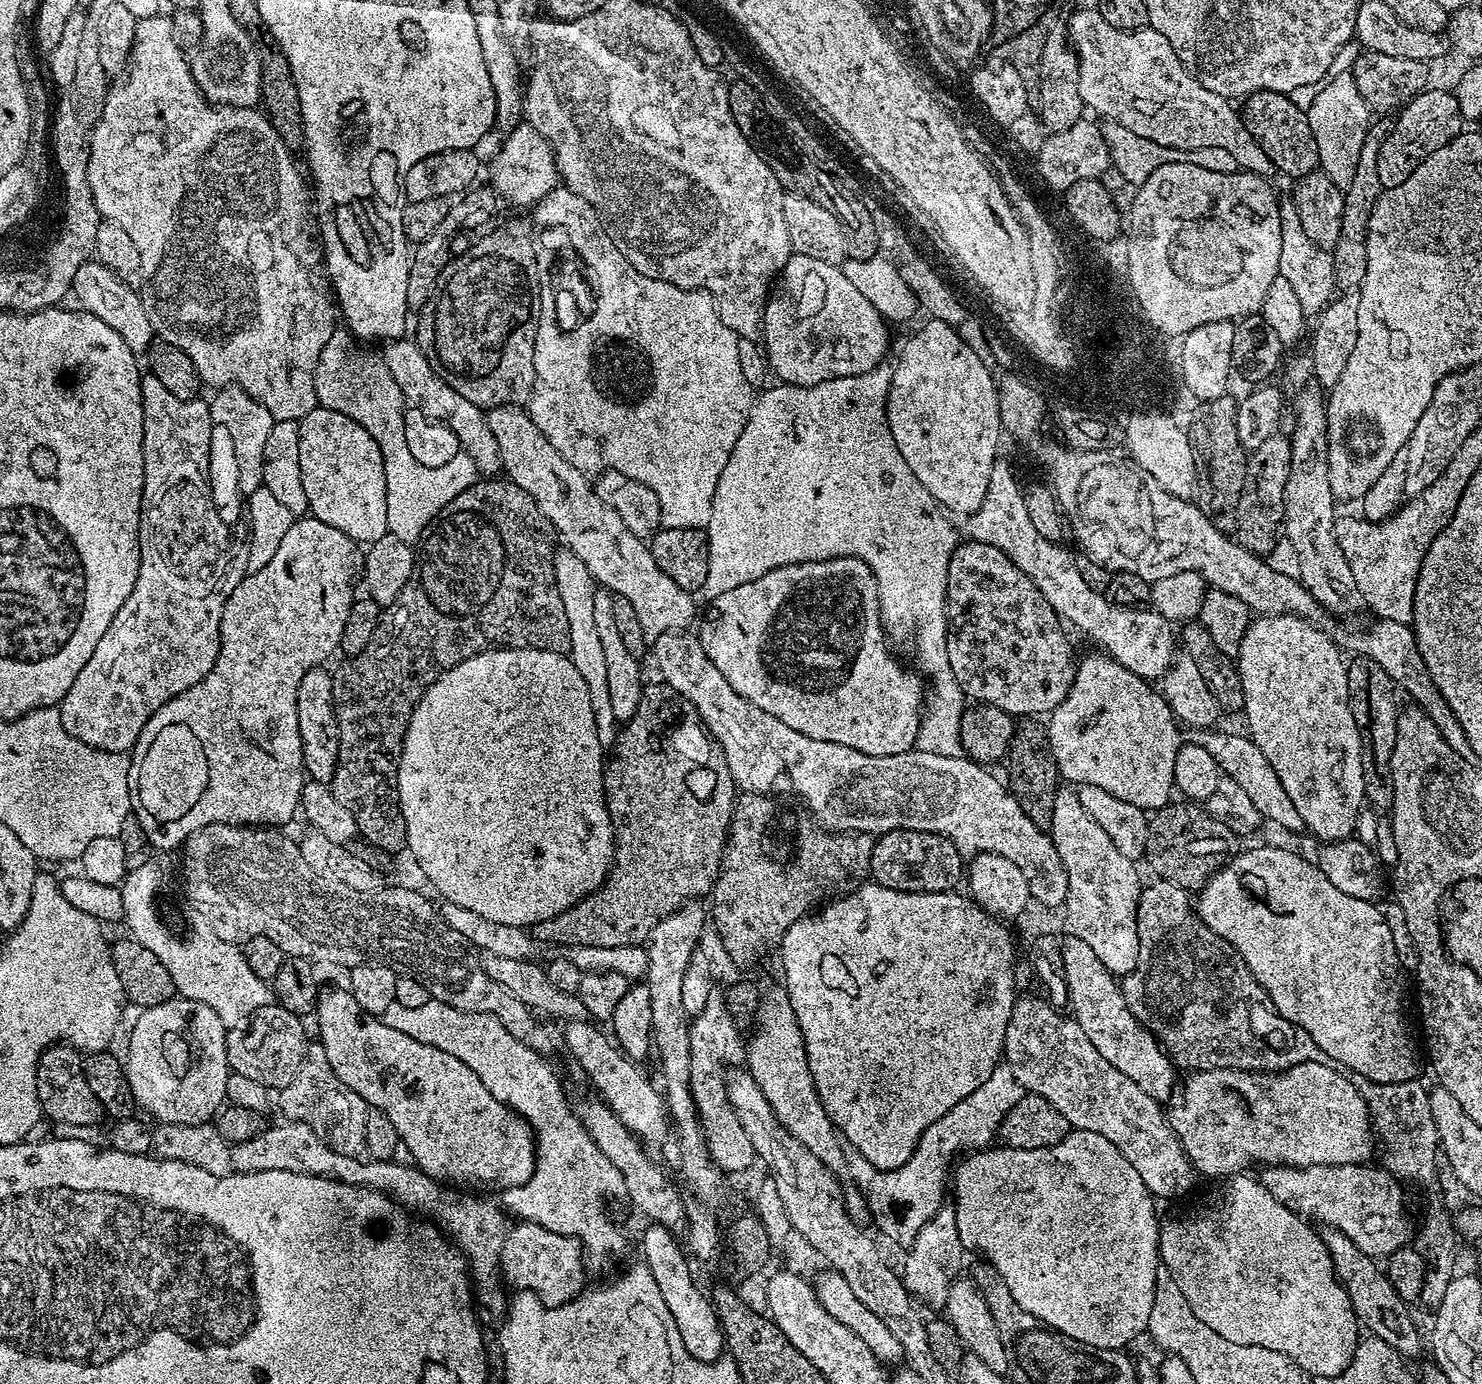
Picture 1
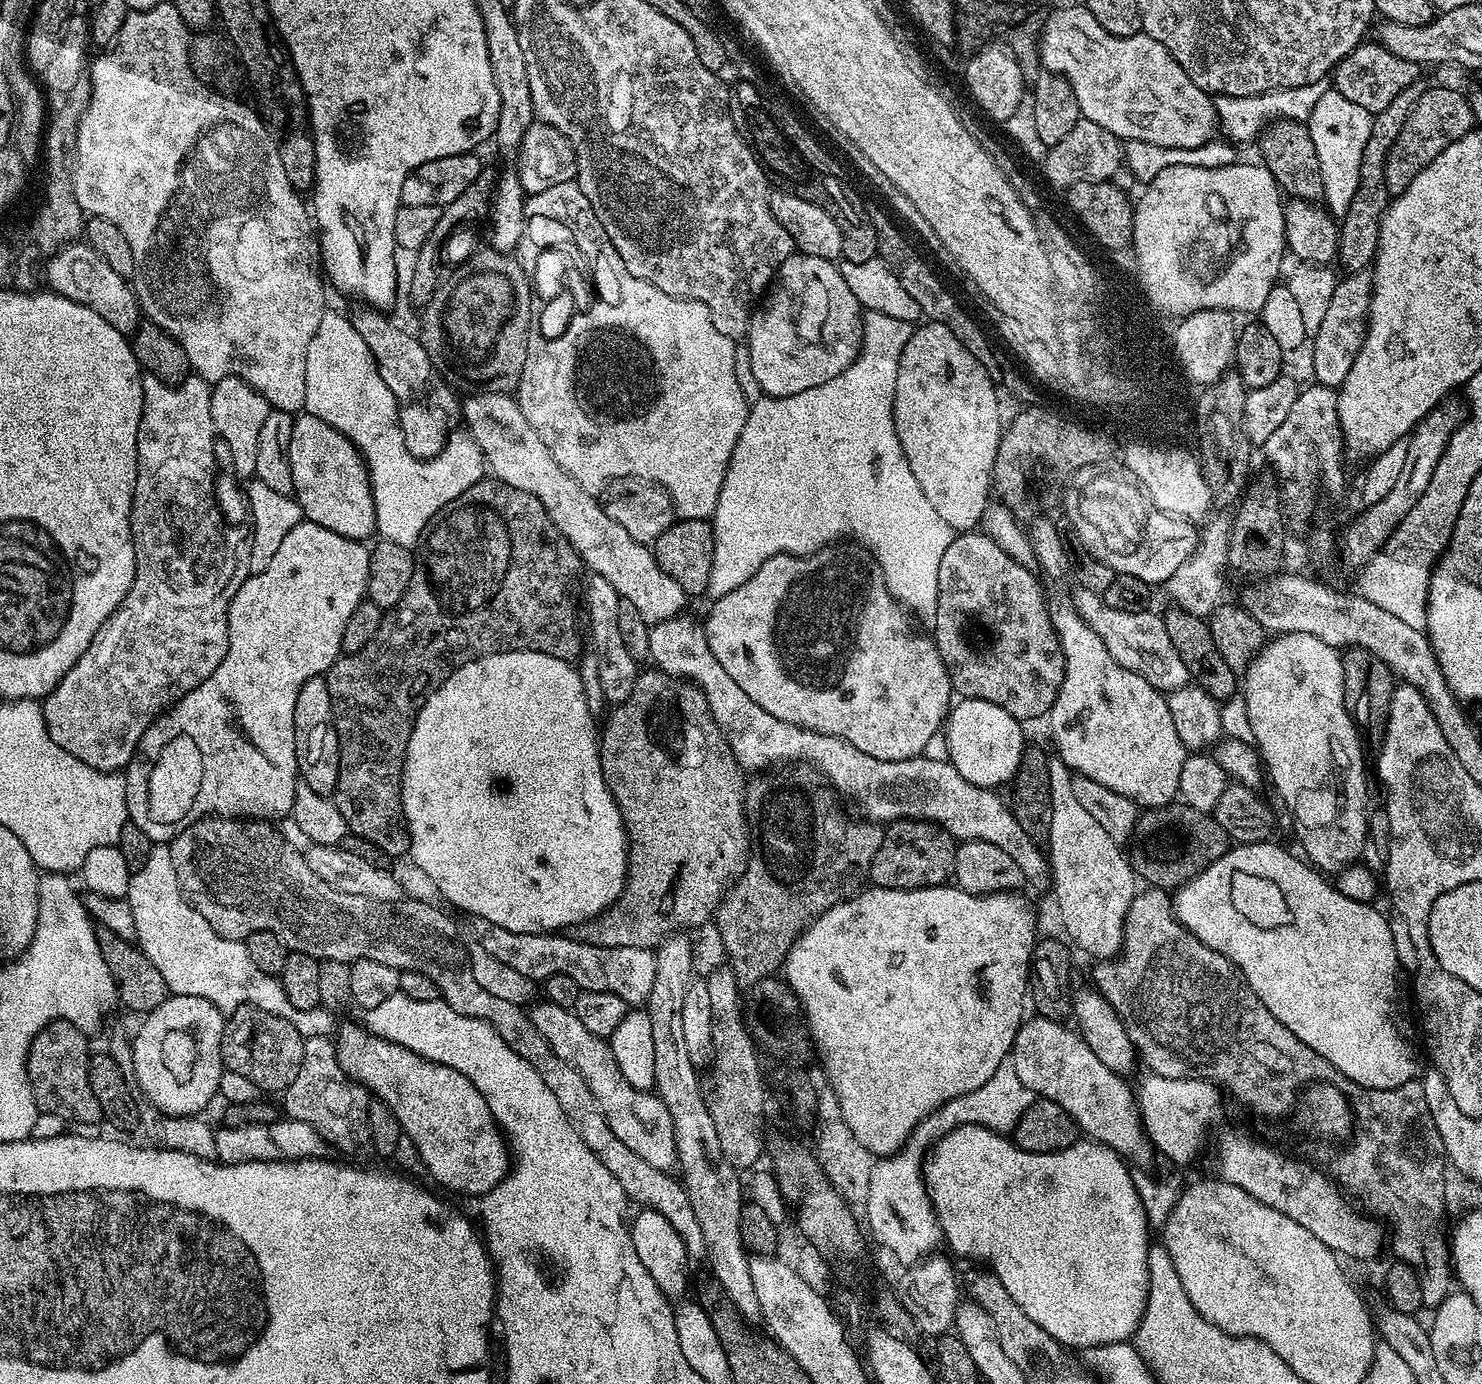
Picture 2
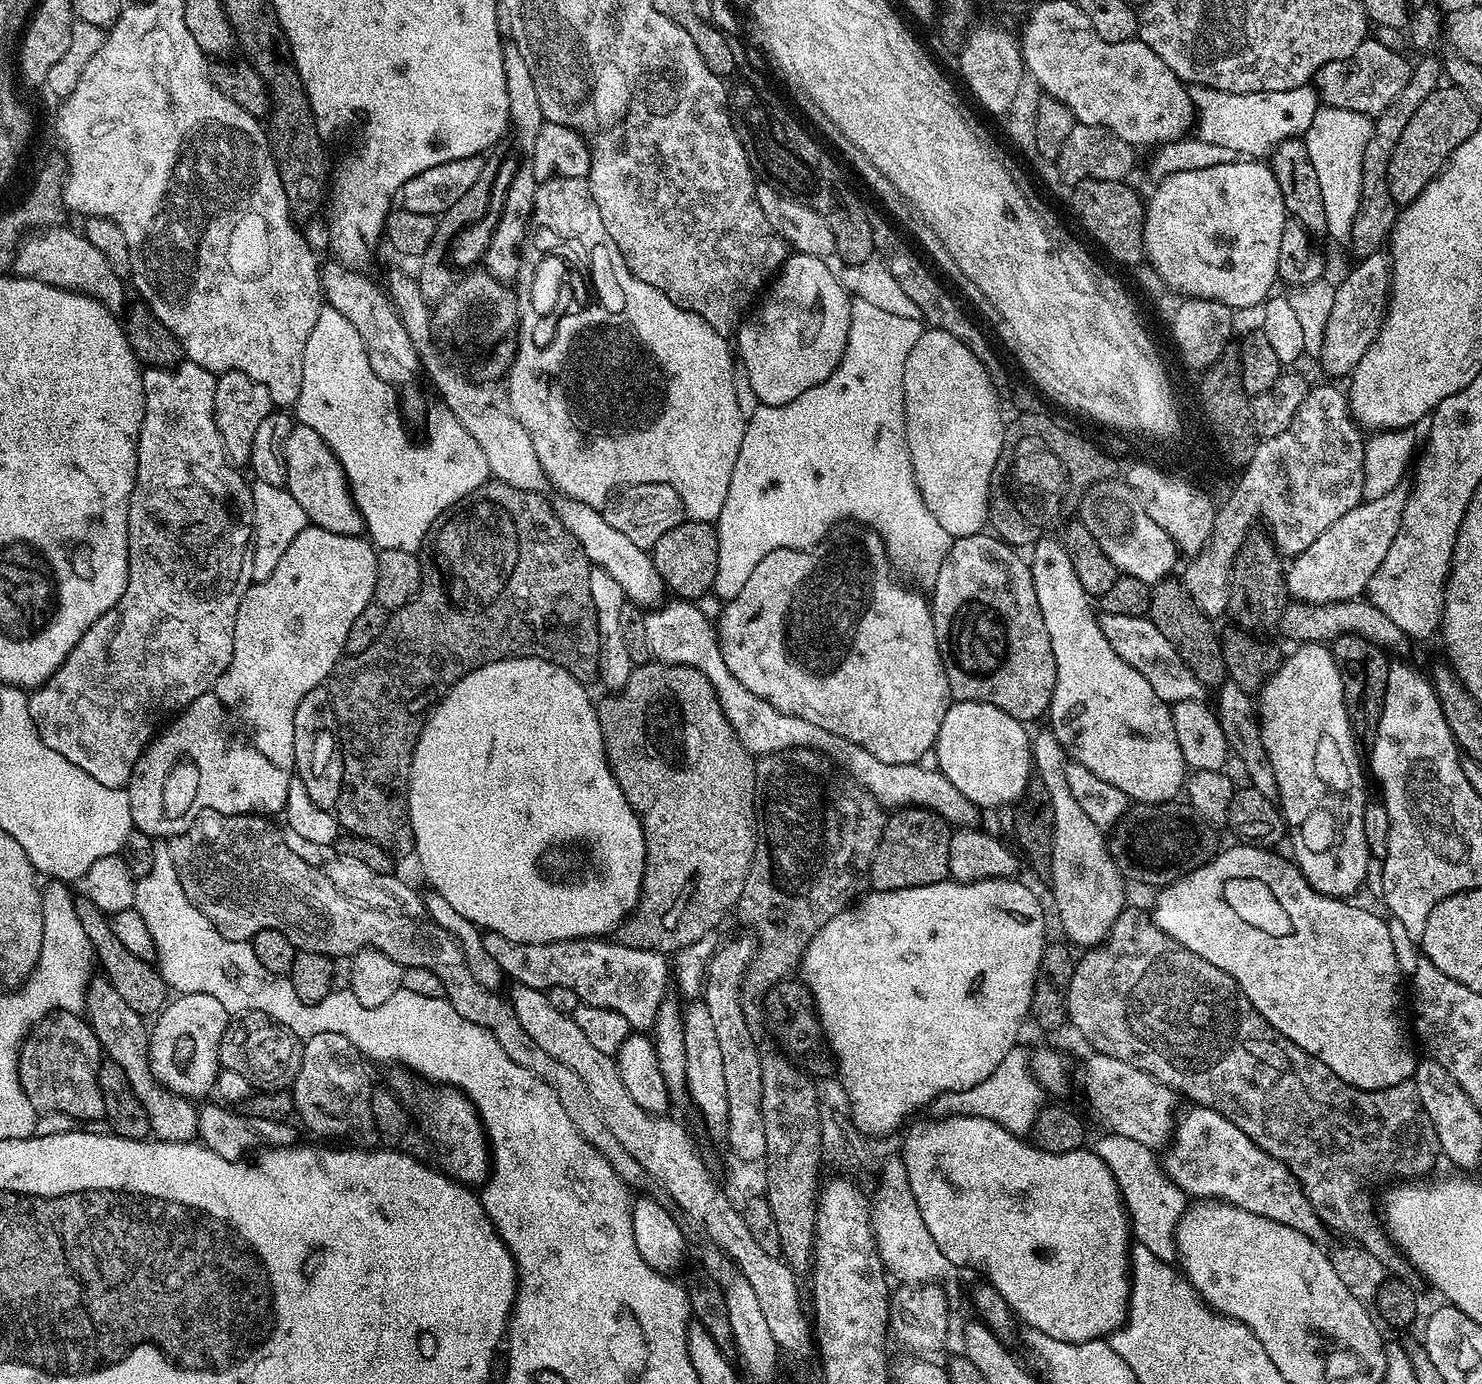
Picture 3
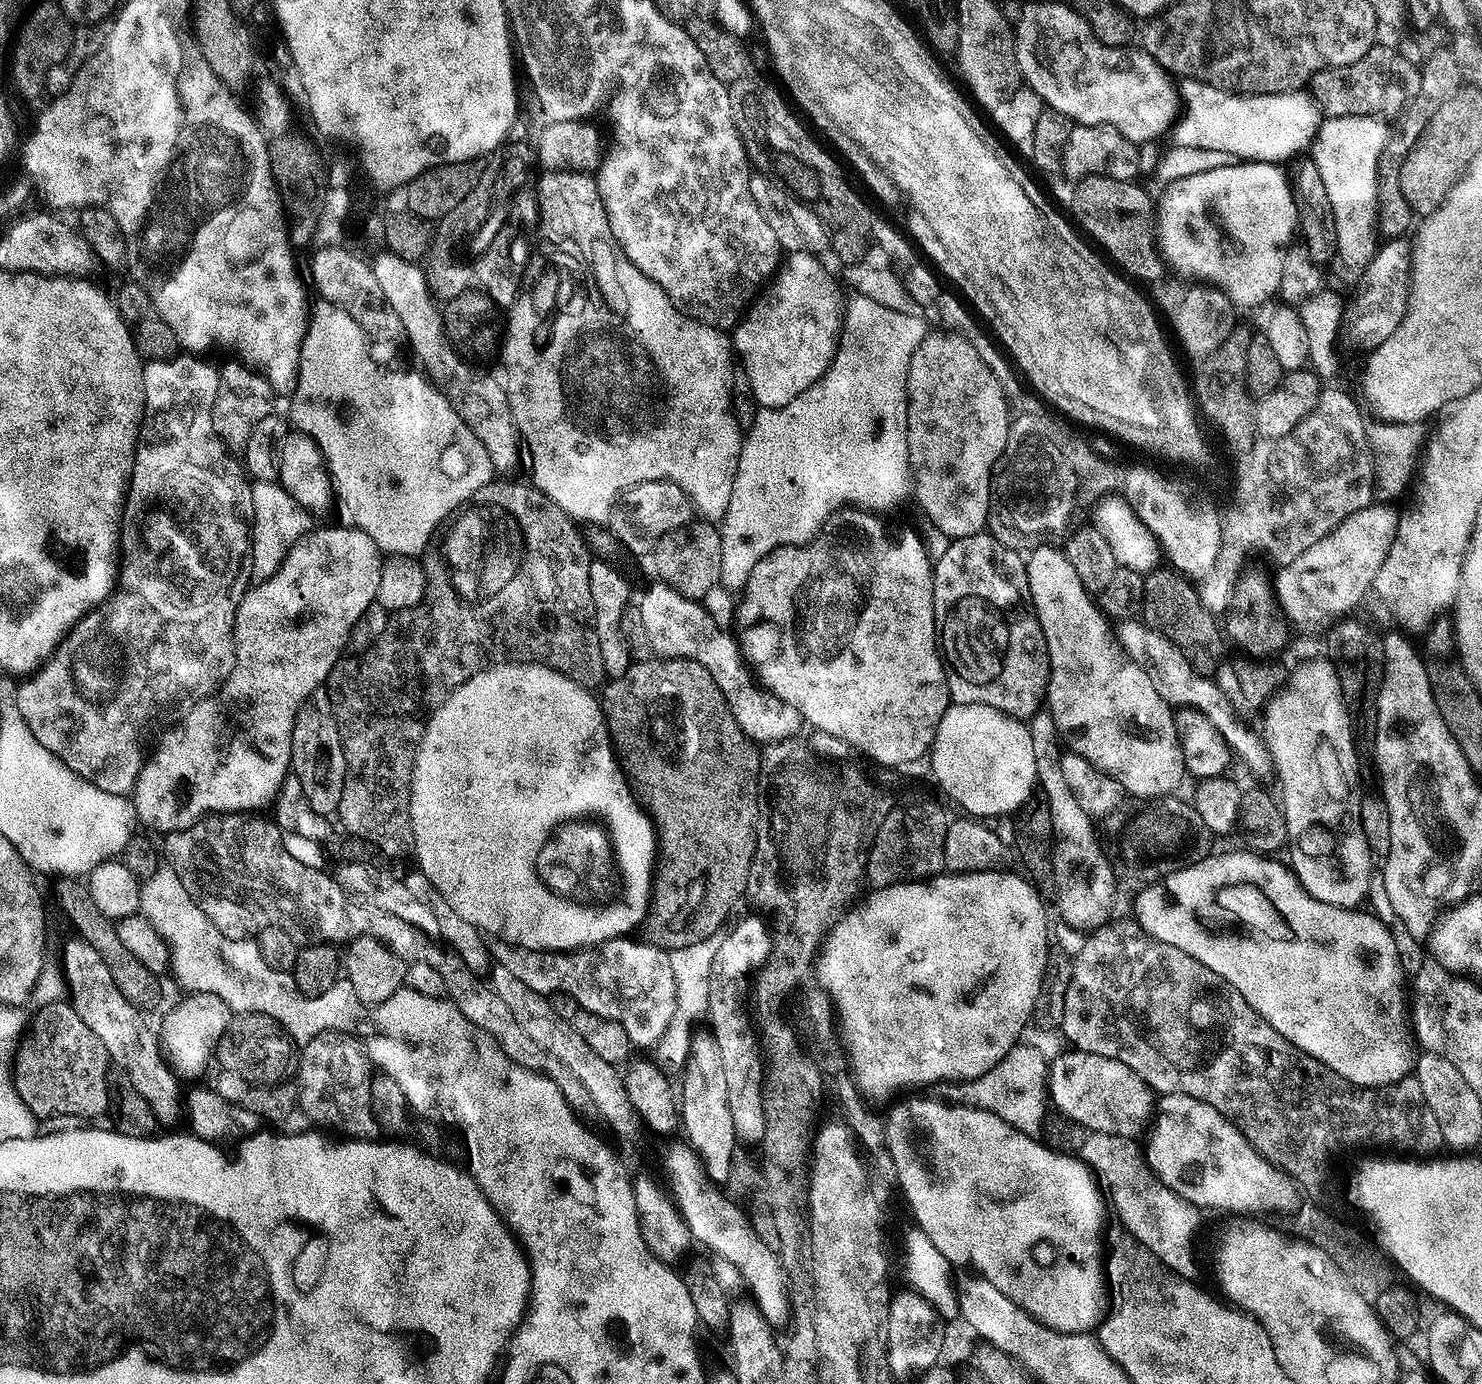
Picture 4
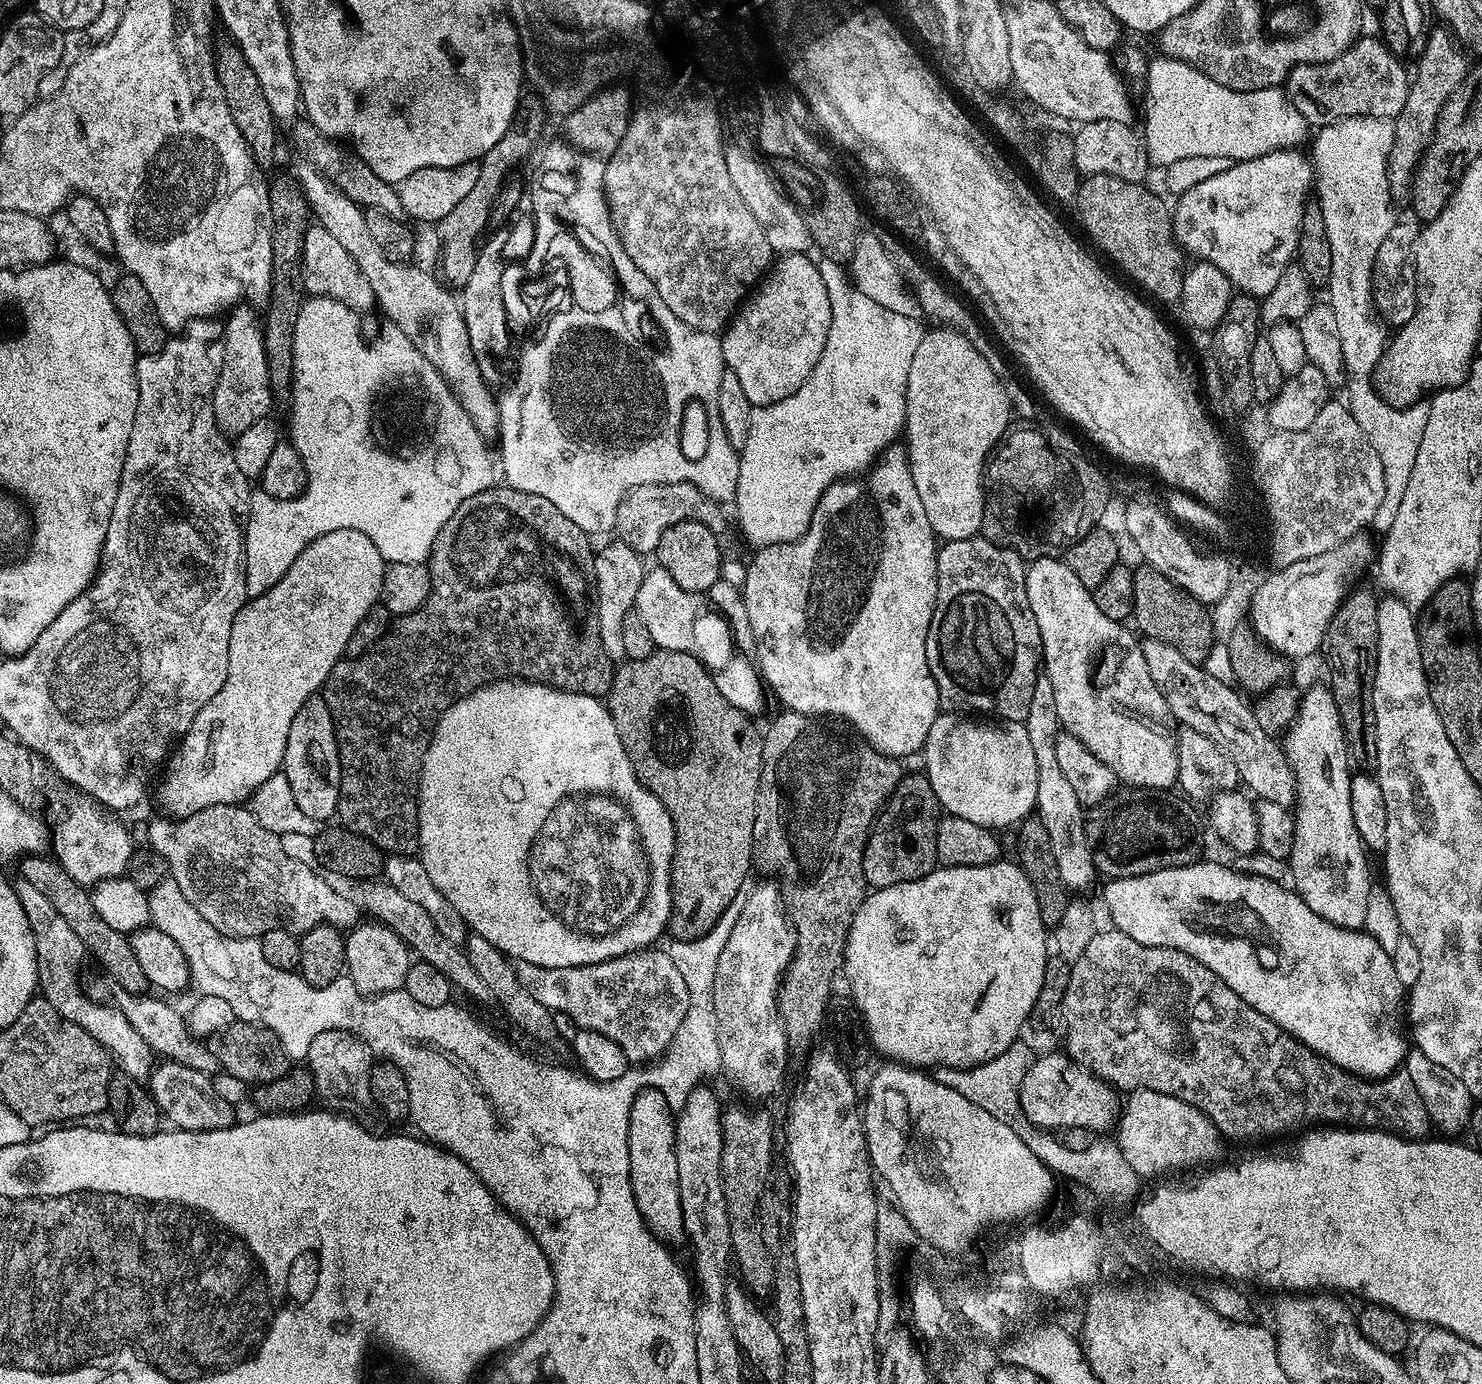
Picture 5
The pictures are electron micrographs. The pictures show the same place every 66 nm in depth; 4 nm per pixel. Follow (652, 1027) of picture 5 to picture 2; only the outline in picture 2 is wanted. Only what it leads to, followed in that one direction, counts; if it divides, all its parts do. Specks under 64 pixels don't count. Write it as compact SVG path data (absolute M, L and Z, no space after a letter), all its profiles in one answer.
M477 916L471 917L470 923L476 931L473 932L475 939L479 940L486 954L494 954L498 962L506 962L506 966L518 970L518 974L526 974L531 980L543 982L552 975L569 975L581 990L618 994L629 1006L643 1005L654 986L656 954L651 948L603 948L583 944L568 934L550 932L514 934L514 930L494 926L494 922Z

